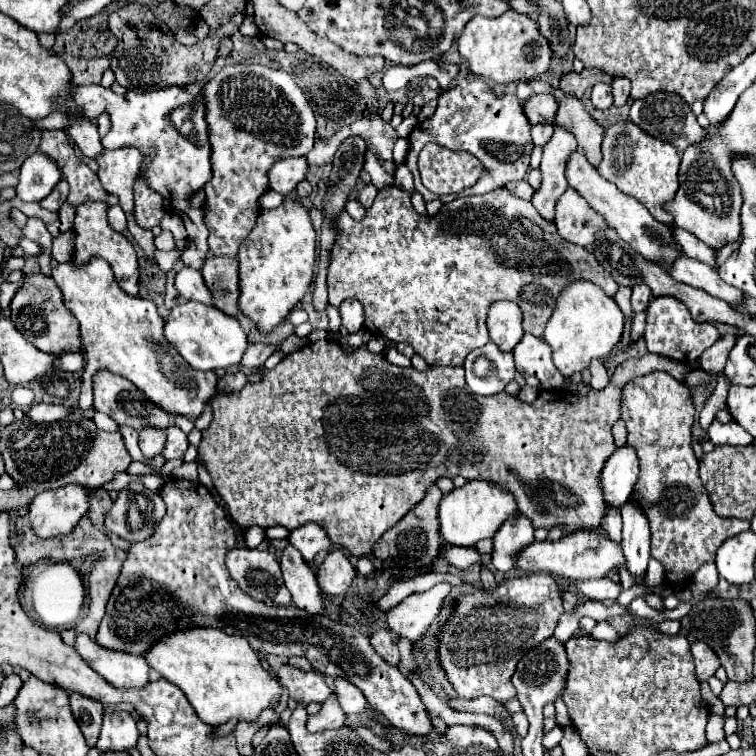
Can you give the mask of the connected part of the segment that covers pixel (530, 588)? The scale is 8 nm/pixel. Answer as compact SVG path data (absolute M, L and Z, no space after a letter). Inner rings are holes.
M522 574L504 580L496 590L456 596L454 610L438 634L438 660L456 696L472 700L486 694L498 702L512 700L516 690L510 678L518 660L554 634L562 612L560 588L550 574Z

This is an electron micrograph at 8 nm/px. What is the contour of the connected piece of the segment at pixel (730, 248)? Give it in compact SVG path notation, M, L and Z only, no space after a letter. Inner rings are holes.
M742 237L733 243L726 244L723 248L720 250L716 250L716 264L718 267L720 267L730 256L731 254L738 249L742 242Z

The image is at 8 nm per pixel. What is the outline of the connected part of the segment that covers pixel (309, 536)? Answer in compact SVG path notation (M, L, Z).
M312 522L290 532L288 540L290 540L292 546L296 546L296 550L302 554L302 558L308 564L312 564L312 560L318 552L332 548L330 540L326 538L326 532L318 524L312 524Z

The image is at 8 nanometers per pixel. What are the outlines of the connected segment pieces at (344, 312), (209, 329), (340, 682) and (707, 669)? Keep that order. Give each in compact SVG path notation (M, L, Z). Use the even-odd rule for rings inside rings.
M348 298L338 310L340 310L340 316L342 316L342 326L350 334L354 334L354 332L358 332L362 328L362 324L364 324L364 310L362 310L362 304L358 300Z
M184 302L170 310L164 326L166 340L180 352L180 356L194 370L216 370L228 368L232 364L240 364L242 354L248 346L246 334L240 322L214 306L204 306L200 302Z
M334 678L334 692L338 696L340 708L346 714L362 714L368 708L368 702L360 690L356 690L354 684L350 684L344 678Z
M704 642L692 644L692 656L694 656L694 664L696 664L696 678L700 682L714 676L714 672L720 668L720 660Z

